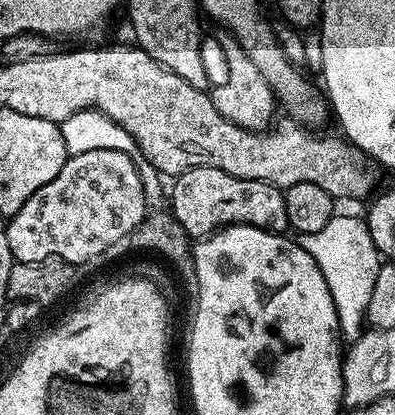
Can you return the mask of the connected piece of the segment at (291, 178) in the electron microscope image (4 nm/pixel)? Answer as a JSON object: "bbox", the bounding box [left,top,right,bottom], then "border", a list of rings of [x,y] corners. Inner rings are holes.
{"bbox":[22,44,379,202],"border":[[[114,44],[94,50],[64,50],[46,56],[46,62],[38,64],[38,72],[44,76],[44,86],[52,100],[44,100],[44,106],[22,106],[24,110],[57,124],[80,112],[101,112],[132,134],[144,158],[163,177],[176,178],[193,168],[215,168],[236,178],[268,182],[283,190],[296,186],[296,182],[312,182],[328,190],[338,202],[366,202],[375,191],[379,169],[366,153],[345,139],[313,136],[309,127],[289,118],[279,119],[264,132],[241,128],[236,122],[228,122],[212,106],[203,89],[184,82],[180,74],[156,62],[140,47]]]}

